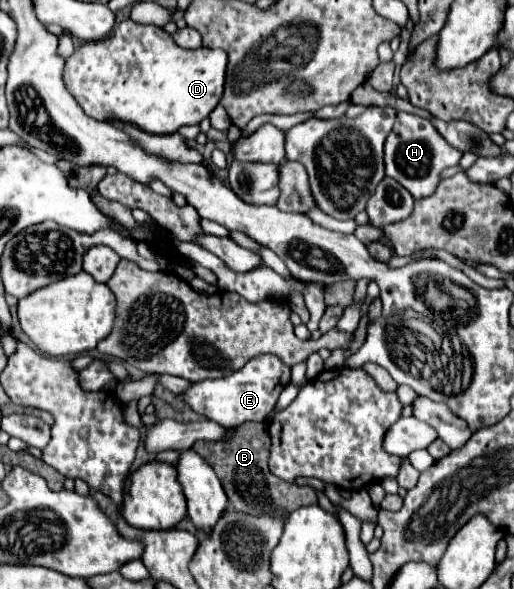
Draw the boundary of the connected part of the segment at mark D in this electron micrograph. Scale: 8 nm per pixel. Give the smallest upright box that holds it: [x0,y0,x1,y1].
[64,19,228,133]

